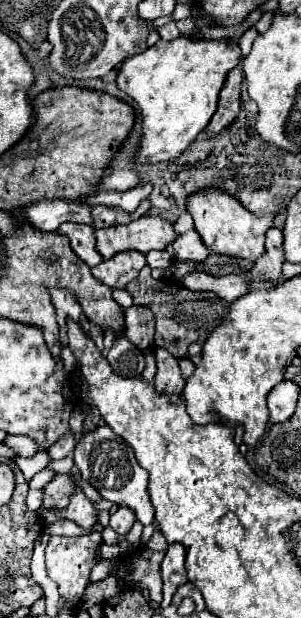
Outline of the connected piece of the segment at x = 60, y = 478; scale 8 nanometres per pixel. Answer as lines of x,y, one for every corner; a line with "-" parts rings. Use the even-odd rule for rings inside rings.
56,475
54,481
44,487
44,507
68,507
72,489
74,485
68,475

